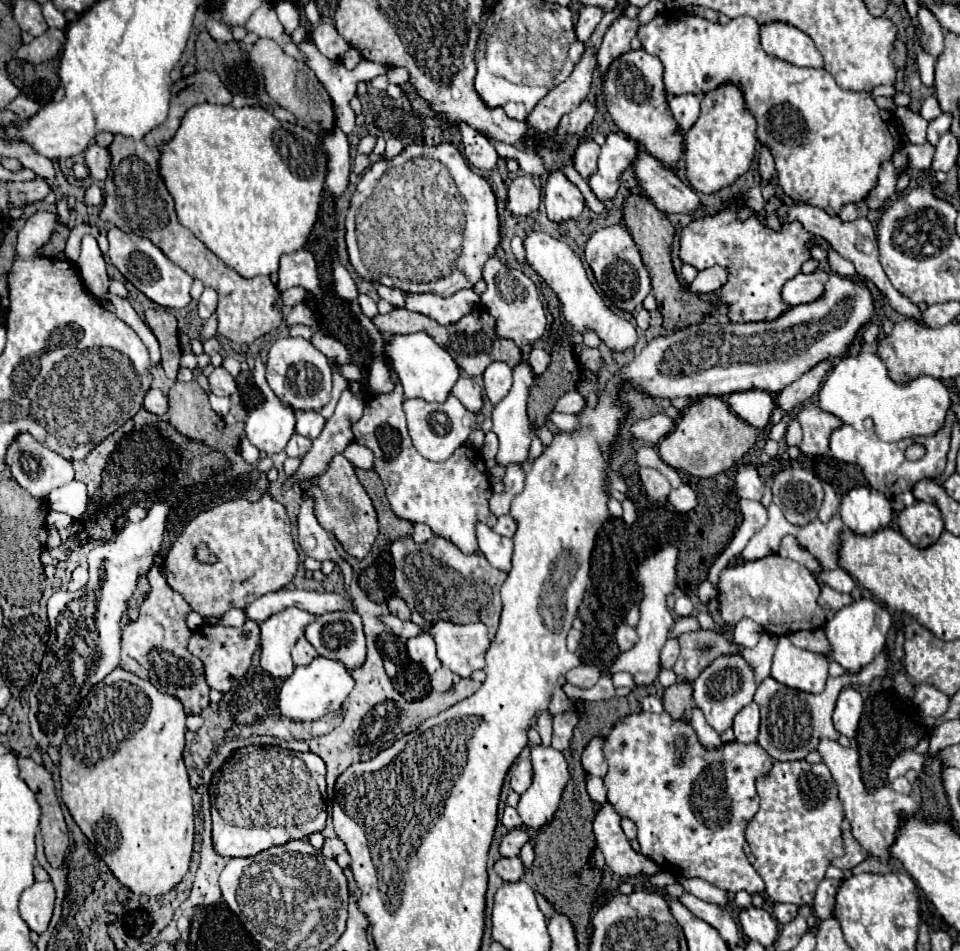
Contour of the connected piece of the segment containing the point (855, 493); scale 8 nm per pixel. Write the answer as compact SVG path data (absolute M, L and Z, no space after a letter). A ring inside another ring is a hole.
M858 486L846 492L840 512L846 528L856 534L872 534L886 528L892 520L890 500L882 492L868 486Z

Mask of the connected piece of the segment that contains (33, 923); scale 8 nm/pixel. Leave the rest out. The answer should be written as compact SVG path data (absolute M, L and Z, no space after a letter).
M34 882L22 892L20 916L28 928L36 934L46 932L54 910L54 886L52 882Z

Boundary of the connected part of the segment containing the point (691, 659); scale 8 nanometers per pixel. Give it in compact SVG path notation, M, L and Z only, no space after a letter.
M716 630L686 632L678 640L682 652L674 666L674 672L680 680L688 680L688 682L692 682L712 660L716 660L716 656L736 652L728 636Z

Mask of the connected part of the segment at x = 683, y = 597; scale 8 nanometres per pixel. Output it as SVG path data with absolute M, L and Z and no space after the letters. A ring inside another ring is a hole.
M680 594L680 596L676 598L674 612L676 612L678 616L690 616L690 614L694 612L694 604L692 604L692 600L690 600L688 594Z

